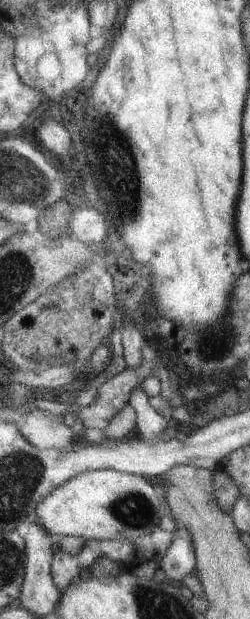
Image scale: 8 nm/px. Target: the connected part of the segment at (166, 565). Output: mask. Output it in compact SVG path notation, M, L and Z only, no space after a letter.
M175 523L175 540L167 546L159 567L169 580L181 582L187 574L194 572L194 552L189 534L183 526Z

